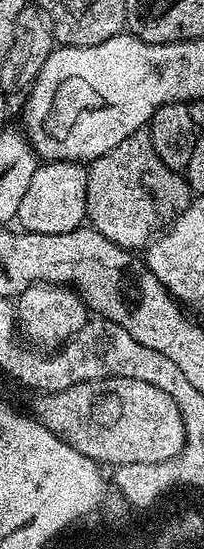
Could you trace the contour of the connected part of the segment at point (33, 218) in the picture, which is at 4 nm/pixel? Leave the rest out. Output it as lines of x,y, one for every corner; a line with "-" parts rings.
52,160
50,162
40,163
39,169
33,174
33,178
29,182
25,195
21,197
21,206
17,206
17,224
22,231
36,232
37,234
65,234
72,232
75,228
84,227
87,220
87,168
82,163
74,160

